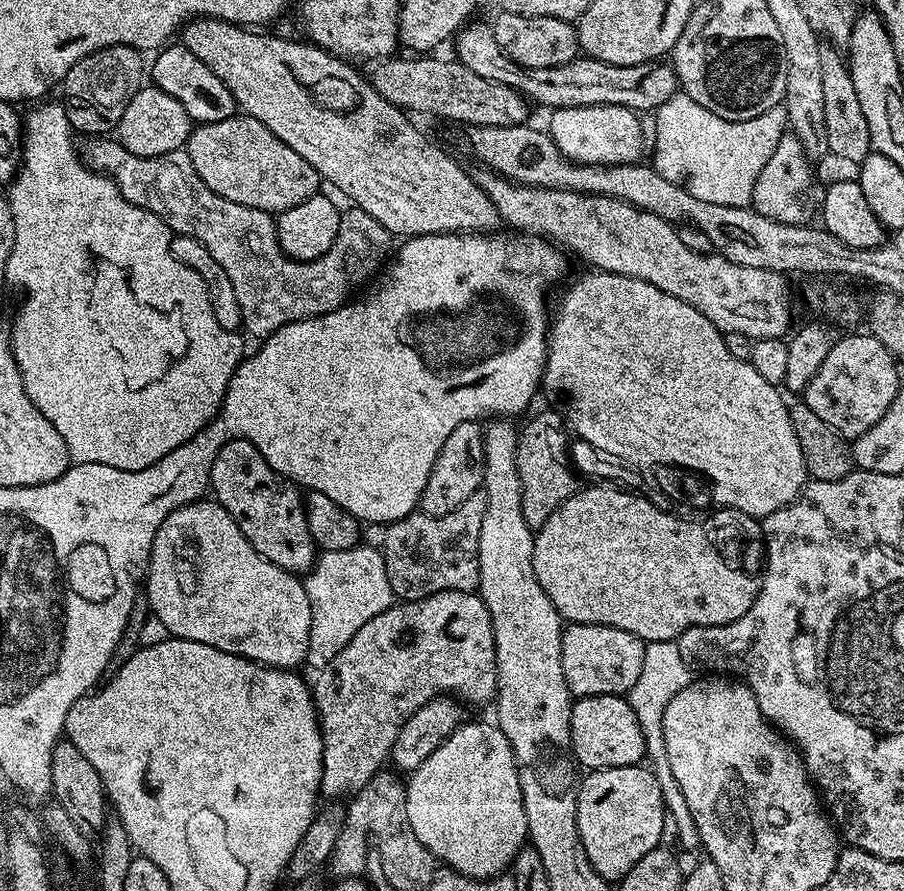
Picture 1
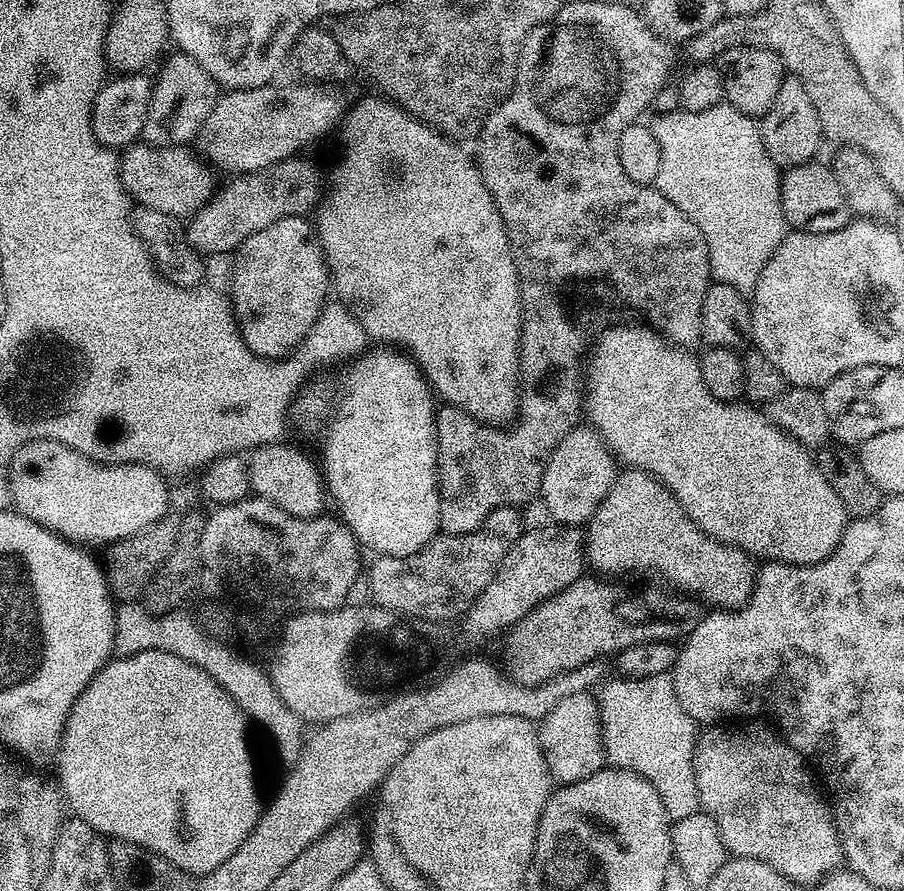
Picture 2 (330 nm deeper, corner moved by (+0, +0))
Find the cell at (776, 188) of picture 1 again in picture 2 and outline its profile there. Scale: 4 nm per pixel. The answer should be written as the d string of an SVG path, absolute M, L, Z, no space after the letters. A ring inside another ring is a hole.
M785 75L782 86L778 86L771 110L764 113L759 125L762 142L777 169L787 170L817 159L816 151L822 141L818 114L814 110L814 102L810 102L810 94L806 94L806 86L802 86L798 77Z

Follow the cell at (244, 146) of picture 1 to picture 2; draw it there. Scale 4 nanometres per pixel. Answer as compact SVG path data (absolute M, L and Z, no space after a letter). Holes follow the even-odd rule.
M137 142L120 156L120 177L124 189L141 208L162 210L177 218L191 217L217 191L213 169L191 147L155 148Z

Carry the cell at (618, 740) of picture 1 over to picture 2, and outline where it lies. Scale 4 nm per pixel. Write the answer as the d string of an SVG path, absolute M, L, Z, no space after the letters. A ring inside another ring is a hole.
M579 692L570 694L570 698L562 698L562 702L558 702L558 706L539 721L538 731L548 772L557 785L590 778L590 774L605 767L604 733L600 731L600 706L595 695Z

